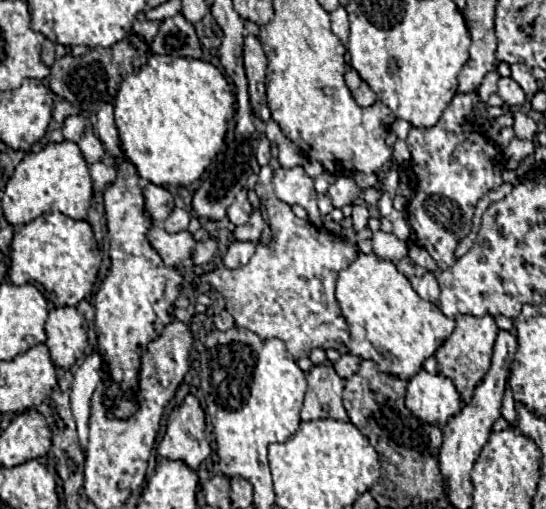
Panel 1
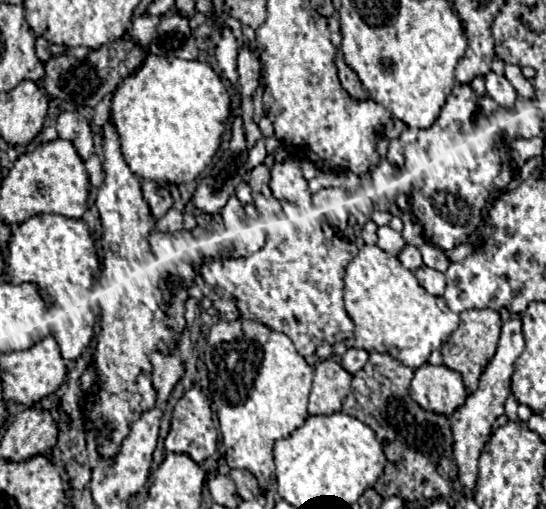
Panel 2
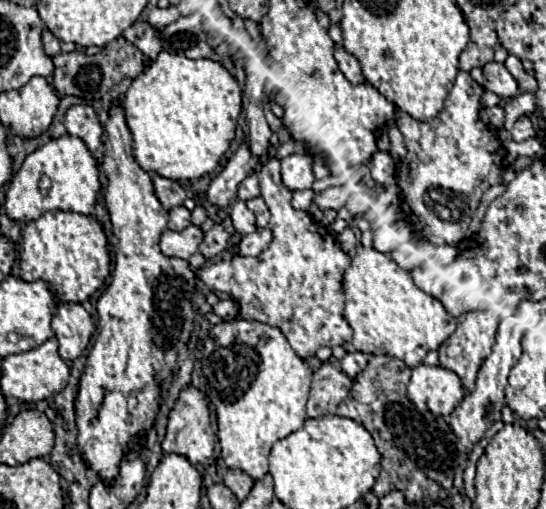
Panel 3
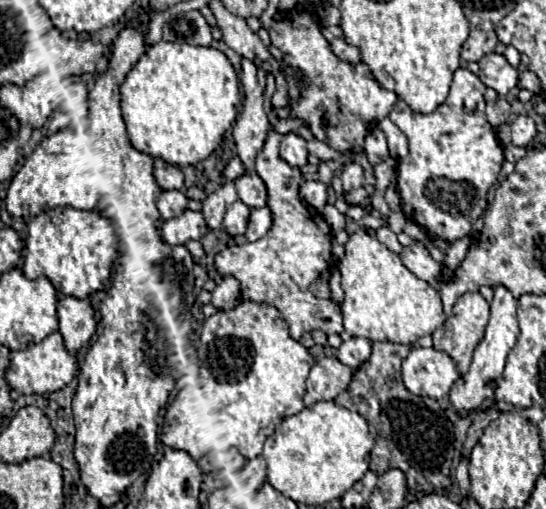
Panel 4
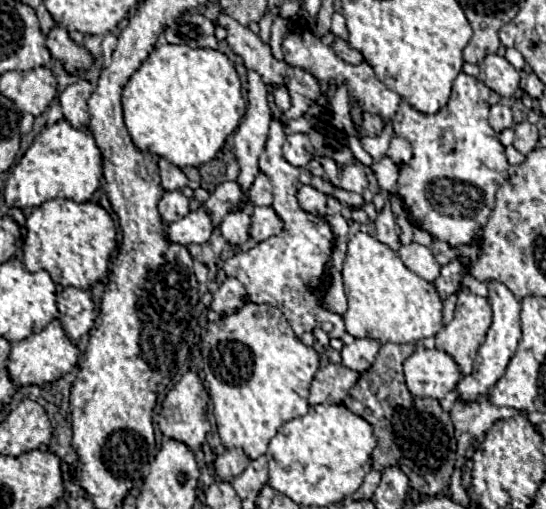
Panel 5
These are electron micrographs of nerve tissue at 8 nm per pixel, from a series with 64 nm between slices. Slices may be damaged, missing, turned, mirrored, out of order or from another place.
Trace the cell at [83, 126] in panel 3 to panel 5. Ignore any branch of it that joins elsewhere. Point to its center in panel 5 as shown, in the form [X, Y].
[74, 99]

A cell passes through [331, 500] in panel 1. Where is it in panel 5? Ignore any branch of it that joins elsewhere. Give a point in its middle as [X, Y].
[319, 460]

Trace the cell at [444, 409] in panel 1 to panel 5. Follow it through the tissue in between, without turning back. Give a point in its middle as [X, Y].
[431, 374]

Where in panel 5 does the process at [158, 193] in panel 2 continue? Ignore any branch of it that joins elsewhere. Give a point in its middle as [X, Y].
[173, 180]

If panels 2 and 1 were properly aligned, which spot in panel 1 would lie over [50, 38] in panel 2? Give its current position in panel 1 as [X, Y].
[56, 35]

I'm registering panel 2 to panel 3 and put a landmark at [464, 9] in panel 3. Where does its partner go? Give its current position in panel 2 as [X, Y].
[461, 15]

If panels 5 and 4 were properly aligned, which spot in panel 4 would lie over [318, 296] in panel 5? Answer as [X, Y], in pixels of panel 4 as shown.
[316, 291]

